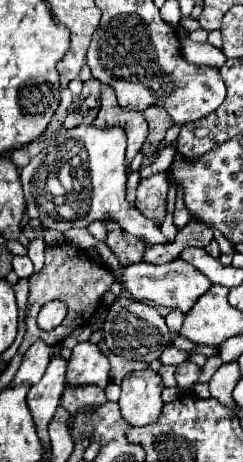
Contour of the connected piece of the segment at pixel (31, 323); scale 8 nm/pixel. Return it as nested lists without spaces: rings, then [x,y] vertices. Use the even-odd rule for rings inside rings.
[[[68,242],[58,244],[58,246],[48,246],[46,264],[44,264],[42,272],[30,276],[30,296],[28,296],[28,308],[26,308],[26,336],[20,344],[20,354],[24,354],[38,338],[42,338],[48,346],[54,346],[54,344],[62,342],[68,334],[72,334],[76,328],[86,326],[90,316],[96,312],[102,294],[108,292],[112,284],[114,284],[112,272],[94,260],[90,262],[90,256],[86,250],[78,250],[78,248],[70,246]],[[50,300],[64,300],[68,304],[68,316],[56,330],[42,332],[36,326],[36,314]]]

